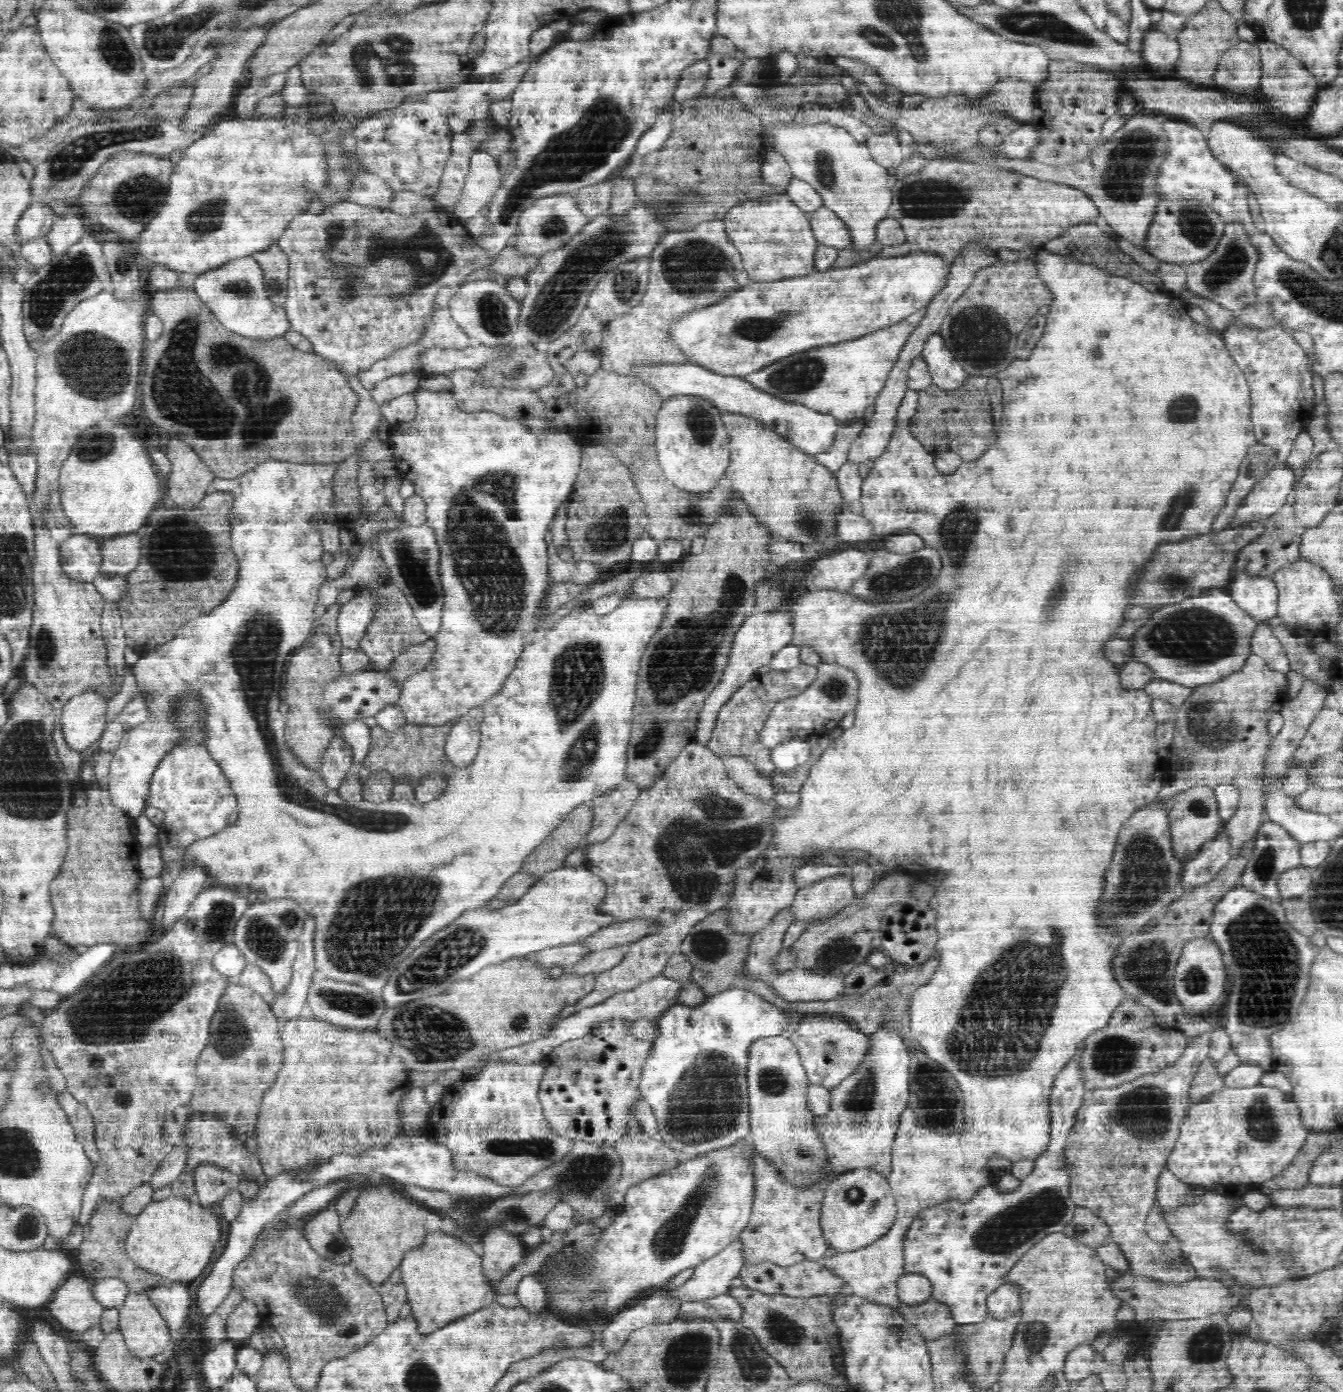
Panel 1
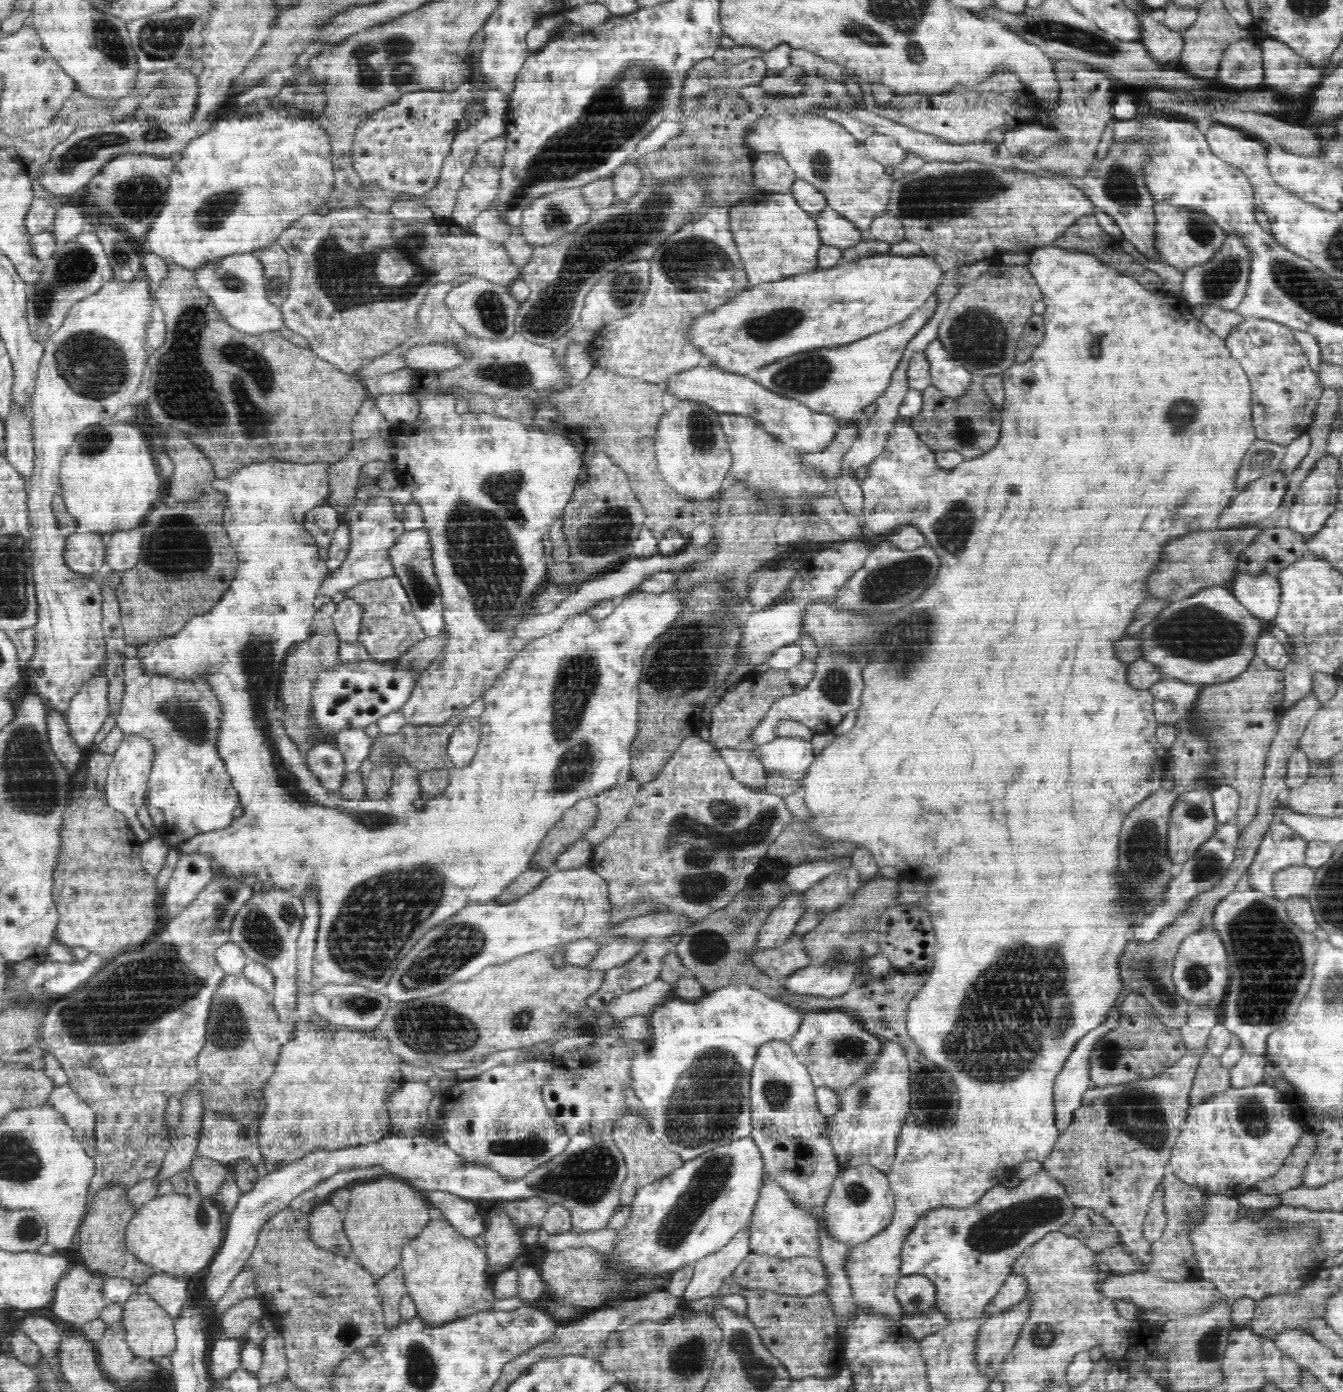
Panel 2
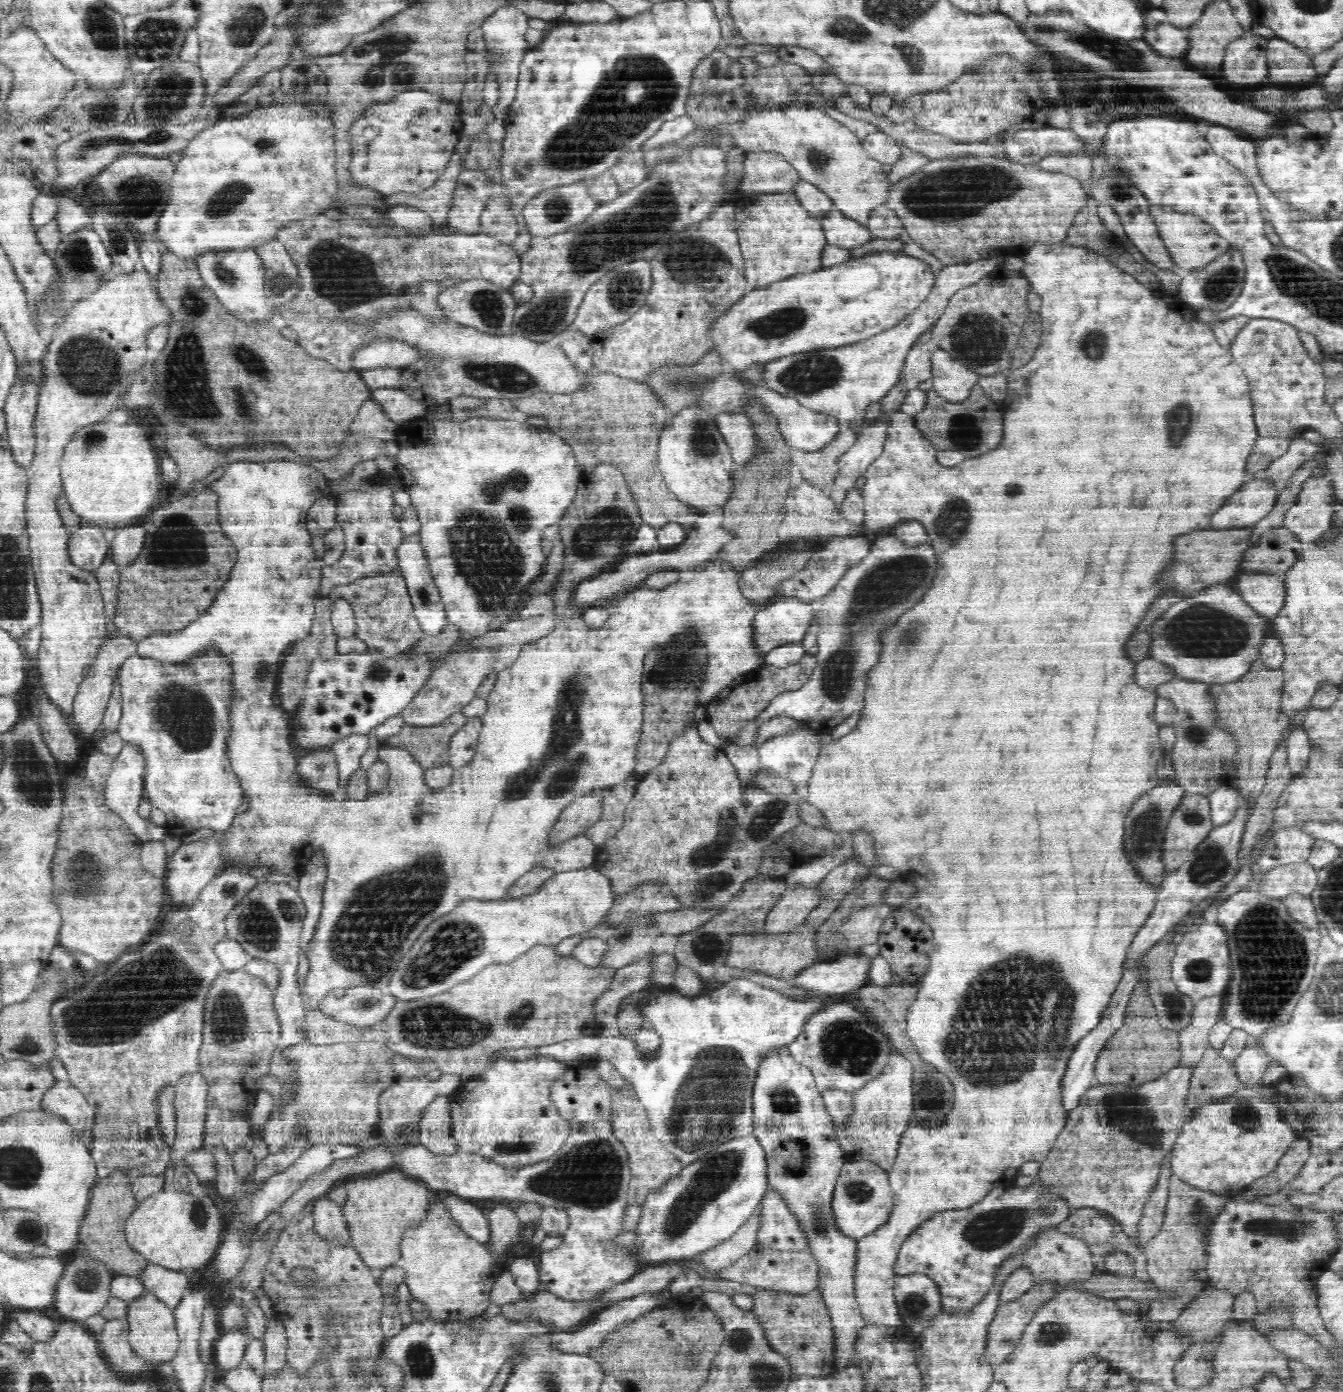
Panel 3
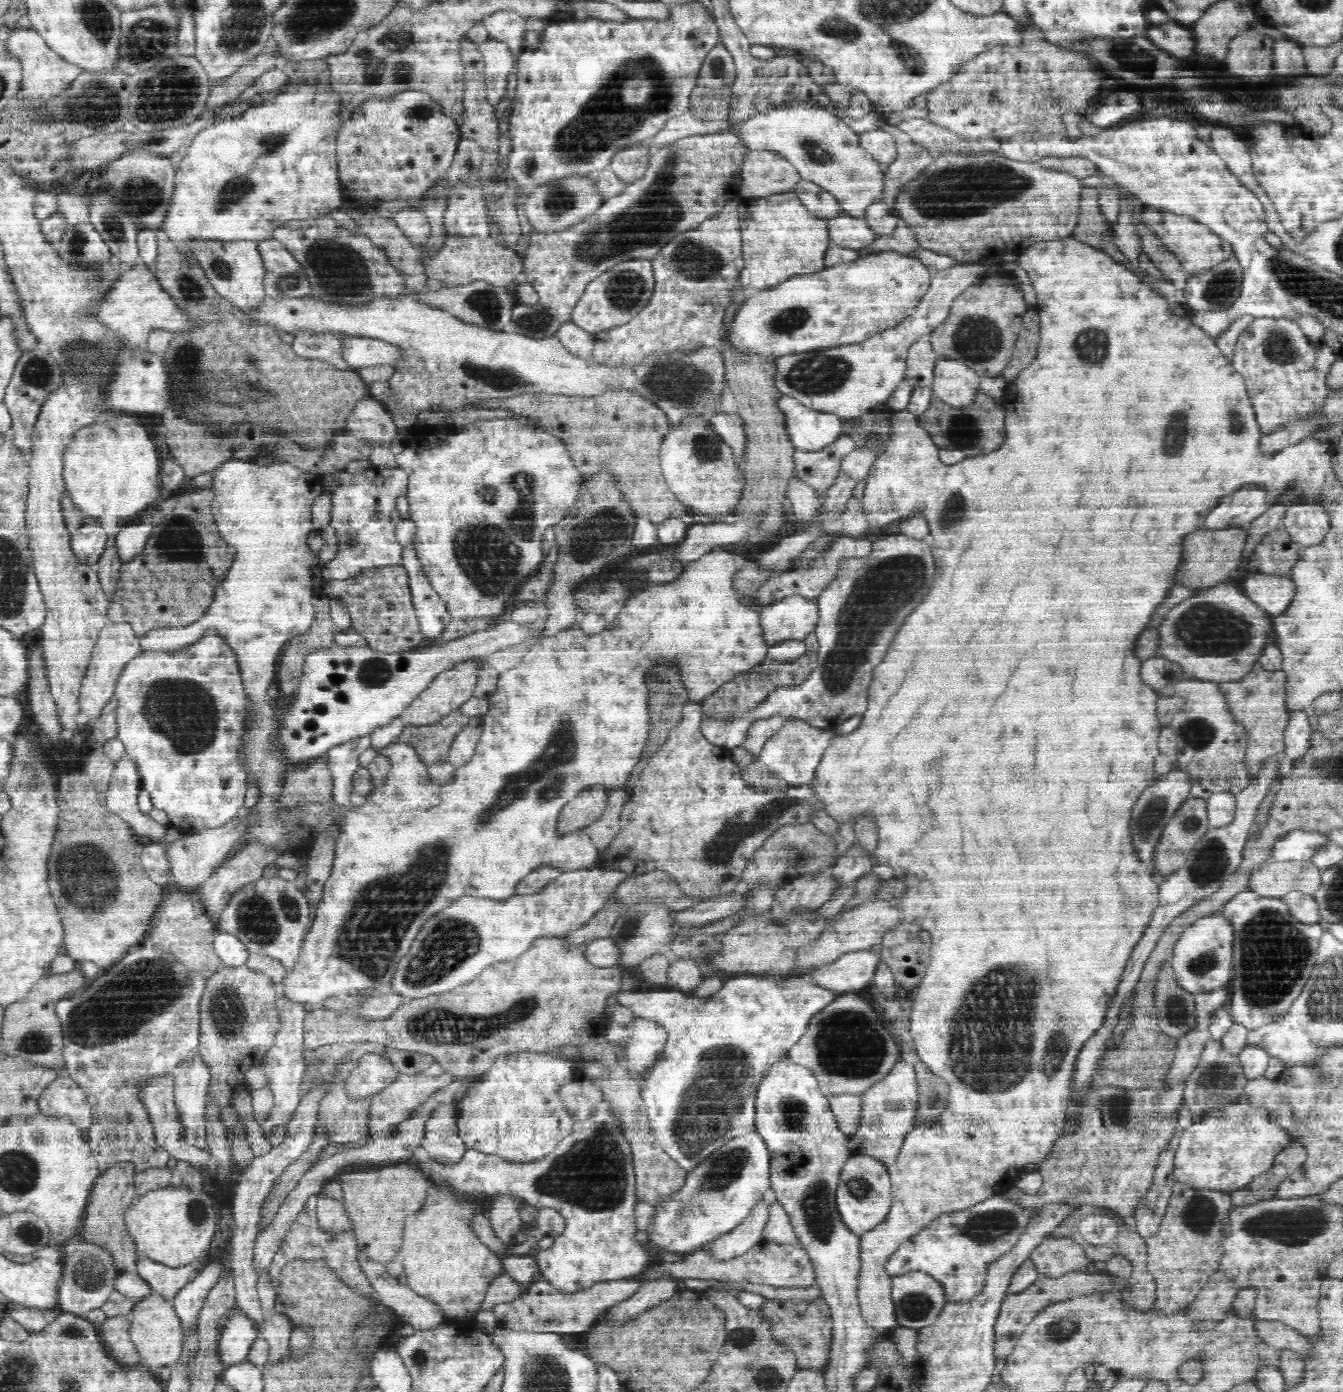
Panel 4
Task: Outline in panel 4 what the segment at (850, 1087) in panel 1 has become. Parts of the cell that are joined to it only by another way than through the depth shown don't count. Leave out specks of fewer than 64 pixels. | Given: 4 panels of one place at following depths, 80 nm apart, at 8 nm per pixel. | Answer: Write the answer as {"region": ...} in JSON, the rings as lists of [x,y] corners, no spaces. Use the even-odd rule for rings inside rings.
{"region":[[[900,1060],[883,1081],[875,1084],[861,1097],[864,1101],[864,1122],[860,1126],[862,1130],[850,1138],[852,1155],[869,1154],[882,1160],[888,1168],[894,1165],[906,1136],[918,1124],[920,1094],[916,1068],[915,1065]]]}

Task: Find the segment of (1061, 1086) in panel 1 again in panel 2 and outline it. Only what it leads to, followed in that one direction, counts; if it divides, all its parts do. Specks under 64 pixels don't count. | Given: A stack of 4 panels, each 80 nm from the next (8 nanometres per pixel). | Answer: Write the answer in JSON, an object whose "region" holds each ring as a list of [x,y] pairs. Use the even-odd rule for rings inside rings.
{"region":[[[1123,980],[1122,988],[1120,988],[1116,1000],[1112,1002],[1112,1006],[1110,1006],[1110,1010],[1108,1010],[1104,1022],[1102,1022],[1100,1026],[1093,1028],[1076,1043],[1074,1050],[1064,1063],[1061,1073],[1057,1076],[1053,1093],[1054,1099],[1056,1100],[1056,1113],[1058,1113],[1058,1129],[1060,1129],[1061,1132],[1071,1124],[1075,1110],[1081,1106],[1084,1093],[1092,1086],[1090,1067],[1093,1050],[1102,1038],[1104,1038],[1114,1027],[1118,1026],[1118,1022],[1120,1022],[1120,1012],[1118,1010],[1122,1008],[1122,1005],[1124,1004],[1123,1000],[1130,995],[1132,991],[1130,983]],[[1040,1172],[1034,1175],[1030,1179],[1022,1180],[1022,1182],[1014,1188],[1003,1187],[1002,1184],[993,1186],[987,1193],[984,1193],[984,1196],[972,1204],[972,1206],[966,1208],[939,1208],[935,1211],[924,1215],[916,1226],[910,1231],[906,1241],[903,1243],[901,1248],[900,1256],[900,1274],[904,1276],[908,1275],[924,1275],[927,1276],[935,1285],[937,1290],[937,1309],[945,1314],[946,1318],[949,1320],[964,1320],[964,1318],[973,1318],[974,1316],[980,1316],[984,1304],[988,1300],[992,1300],[997,1295],[997,1292],[1000,1290],[1002,1284],[1006,1277],[1013,1272],[1013,1263],[1015,1260],[1022,1254],[1022,1251],[1028,1246],[1035,1244],[1038,1240],[1041,1240],[1046,1234],[1058,1231],[1058,1228],[1062,1226],[1065,1222],[1068,1222],[1075,1211],[1075,1206],[1072,1204],[1072,1201],[1068,1198],[1068,1195],[1064,1193],[1064,1187],[1056,1181],[1052,1181],[1044,1172]]]}

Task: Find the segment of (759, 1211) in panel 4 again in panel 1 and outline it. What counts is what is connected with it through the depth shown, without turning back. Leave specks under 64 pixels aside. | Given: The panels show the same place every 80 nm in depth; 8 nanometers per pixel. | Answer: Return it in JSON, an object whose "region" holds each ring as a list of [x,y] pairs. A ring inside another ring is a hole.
{"region":[[[739,1236],[718,1254],[702,1260],[694,1268],[689,1280],[672,1293],[683,1302],[704,1300],[728,1293],[731,1280],[738,1277],[744,1262],[744,1238]]]}

